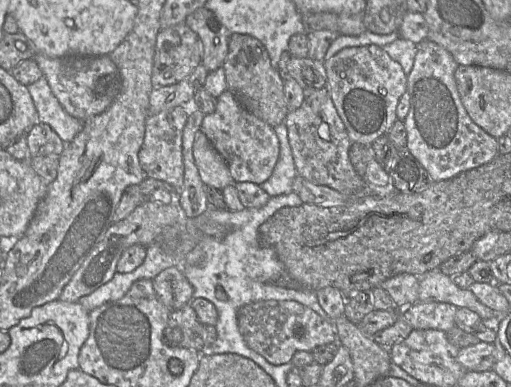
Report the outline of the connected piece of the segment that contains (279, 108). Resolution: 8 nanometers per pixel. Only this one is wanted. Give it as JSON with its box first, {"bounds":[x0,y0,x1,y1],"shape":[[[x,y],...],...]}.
{"bounds":[222,34,289,128],"shape":[[[229,34],[228,52],[222,68],[227,89],[246,110],[273,128],[285,121],[289,111],[284,96],[284,80],[272,66],[267,50],[259,40],[246,34]]]}

